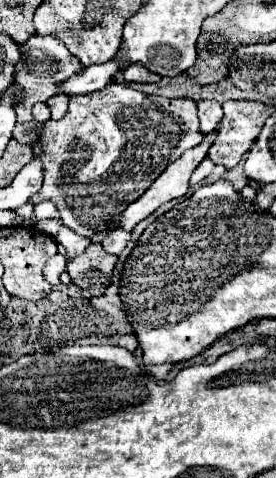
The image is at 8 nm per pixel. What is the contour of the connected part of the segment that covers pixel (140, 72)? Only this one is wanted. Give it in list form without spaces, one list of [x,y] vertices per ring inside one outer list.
[[[131,65],[131,69],[125,69],[123,73],[127,83],[159,83],[161,77],[155,73],[147,73],[147,69],[143,69],[141,65]]]

